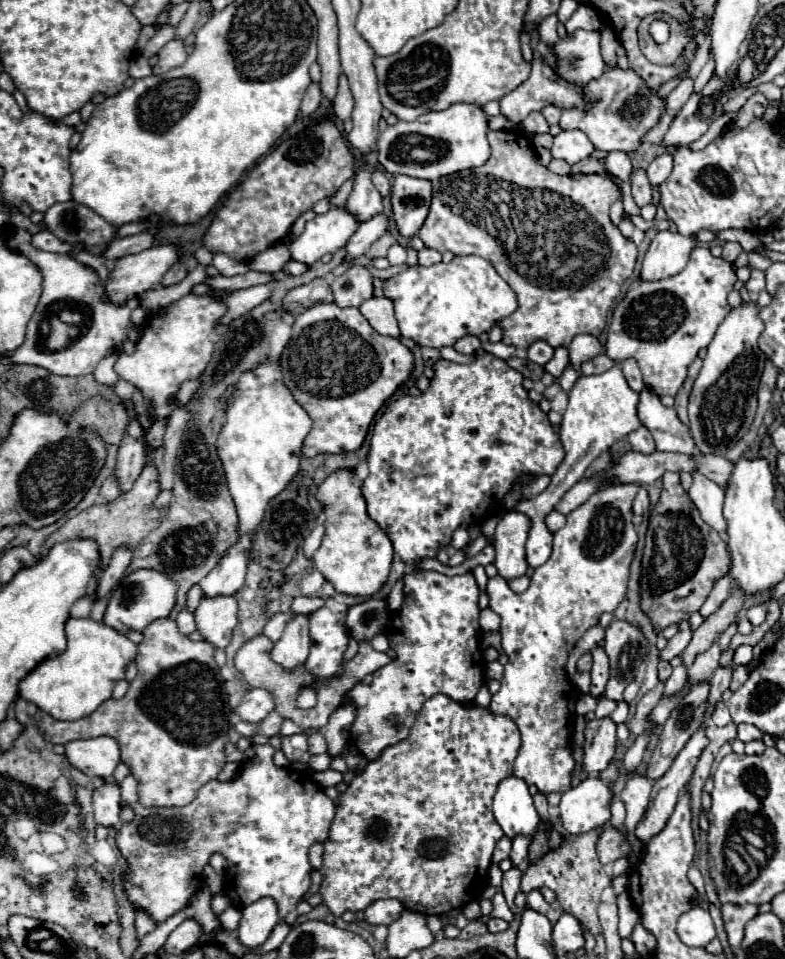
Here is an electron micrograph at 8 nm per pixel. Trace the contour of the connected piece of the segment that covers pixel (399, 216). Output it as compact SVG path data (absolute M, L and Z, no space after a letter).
M396 176L392 184L392 210L402 236L412 238L426 220L432 200L432 186L428 180Z

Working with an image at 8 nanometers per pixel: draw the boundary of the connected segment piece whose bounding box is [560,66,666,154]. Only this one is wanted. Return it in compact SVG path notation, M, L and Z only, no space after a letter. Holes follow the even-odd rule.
M606 68L602 78L596 78L594 82L588 82L586 86L580 86L582 88L582 98L588 100L592 106L588 110L584 108L566 108L562 110L560 117L560 128L562 130L582 130L590 142L594 144L596 150L602 150L602 152L612 152L612 150L618 150L618 152L636 152L638 146L642 144L644 136L648 134L648 130L652 130L660 116L664 114L664 104L666 100L660 98L656 92L652 92L652 88L646 86L646 82L642 82L642 76L634 70L622 70L622 68ZM634 96L648 96L646 98L646 104L640 104L640 112L636 112L634 116L628 116L628 118L622 118L620 112L622 112L622 106L634 98Z

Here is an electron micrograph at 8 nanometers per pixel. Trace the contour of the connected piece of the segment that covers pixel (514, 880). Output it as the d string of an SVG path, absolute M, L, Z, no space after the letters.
M512 866L510 870L506 870L504 872L504 878L502 878L502 894L504 894L504 898L506 898L506 902L508 902L508 906L513 911L514 914L522 915L523 909L516 908L514 904L514 896L518 894L518 890L520 890L520 878L522 878L522 870L518 868L518 866Z

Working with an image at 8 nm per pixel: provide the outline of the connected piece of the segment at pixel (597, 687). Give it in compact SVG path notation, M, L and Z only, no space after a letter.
M596 646L592 652L592 658L594 658L594 666L592 666L592 688L590 688L590 694L600 698L602 692L604 692L604 686L608 682L608 670L610 670L610 664L608 664L608 658L606 658L606 652L602 646Z

